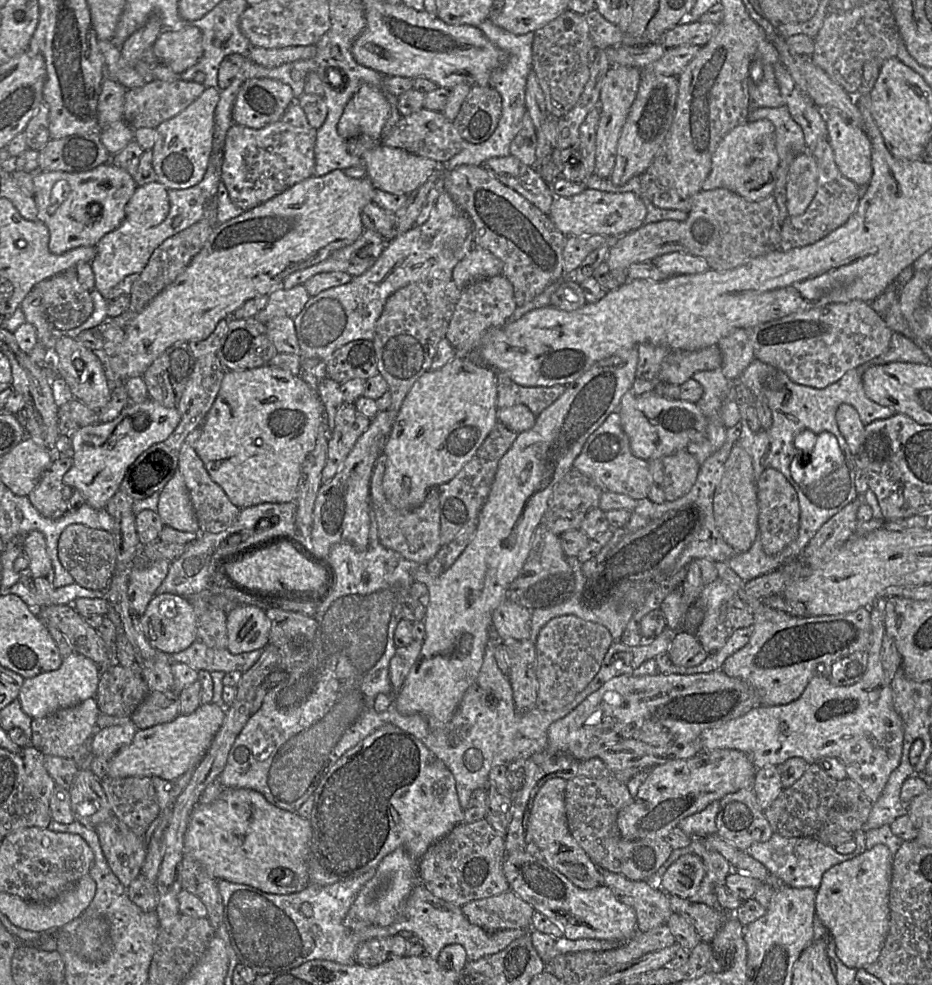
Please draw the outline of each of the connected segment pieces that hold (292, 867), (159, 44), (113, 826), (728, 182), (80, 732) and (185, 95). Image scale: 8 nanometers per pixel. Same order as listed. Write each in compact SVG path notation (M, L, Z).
M223 788L214 801L196 805L192 810L184 834L183 855L203 864L216 880L249 885L269 894L289 895L310 885L308 857L312 833L309 819L275 807L259 792L247 788Z
M196 26L163 30L152 47L154 57L177 74L195 65L203 54L202 32Z
M114 815L94 829L109 867L127 887L141 874L147 854L145 838L136 835Z
M768 120L747 121L732 129L719 143L702 190L725 188L748 201L762 200L775 189L779 162L773 124Z
M94 698L86 699L74 706L60 709L43 718L32 719L31 746L42 755L71 758L95 733L100 711Z
M177 79L174 81L152 80L137 88L127 89L122 119L134 130L139 128L156 129L192 104L205 90L202 83Z

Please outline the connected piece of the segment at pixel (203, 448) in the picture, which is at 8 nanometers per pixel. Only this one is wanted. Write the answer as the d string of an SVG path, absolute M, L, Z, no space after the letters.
M269 365L240 371L227 370L194 448L211 479L239 509L263 503L287 503L297 498L301 467L316 445L321 423L322 405L318 394L300 377Z

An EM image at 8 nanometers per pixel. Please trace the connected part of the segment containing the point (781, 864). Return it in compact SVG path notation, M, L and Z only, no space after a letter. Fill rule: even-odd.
M864 831L854 832L856 849L850 854L840 854L816 837L782 837L774 834L766 842L753 844L746 853L763 864L769 872L785 885L795 888L819 888L823 874L839 863L850 860L867 850Z

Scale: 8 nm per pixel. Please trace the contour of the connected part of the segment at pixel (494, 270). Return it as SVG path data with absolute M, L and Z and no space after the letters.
M474 247L454 267L452 281L463 289L476 280L502 275L502 270L503 263L494 254L483 248Z

